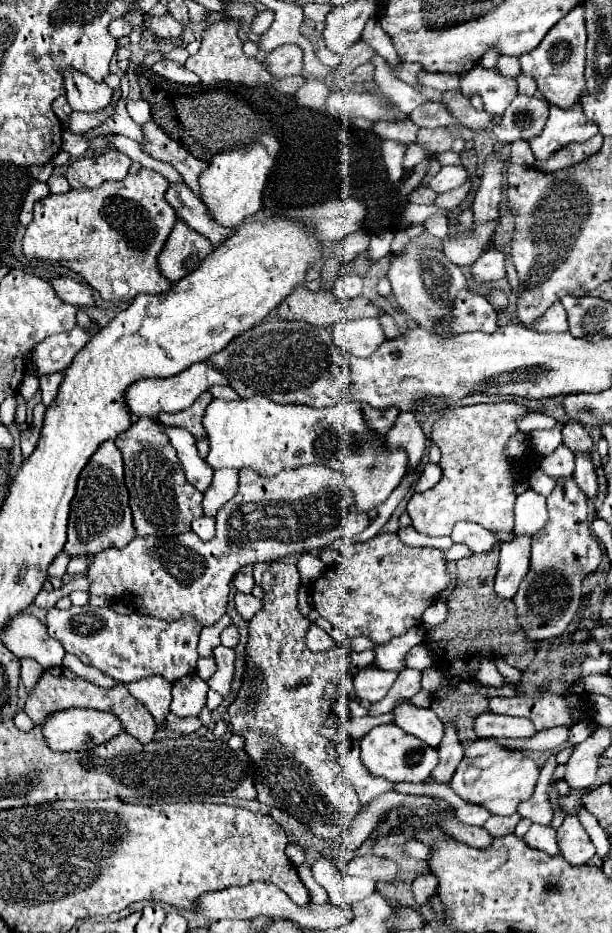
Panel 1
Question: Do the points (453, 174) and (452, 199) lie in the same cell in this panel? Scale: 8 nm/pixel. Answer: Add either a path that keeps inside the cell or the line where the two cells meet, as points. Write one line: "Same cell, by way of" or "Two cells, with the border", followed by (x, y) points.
Two cells, with the border (438, 194), (447, 193), (448, 191), (453, 191), (454, 189), (461, 187), (464, 183), (466, 183), (466, 181), (469, 178)

